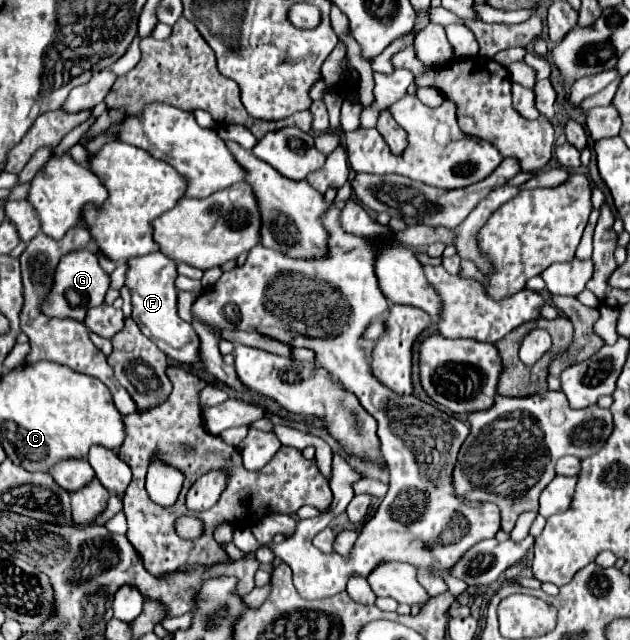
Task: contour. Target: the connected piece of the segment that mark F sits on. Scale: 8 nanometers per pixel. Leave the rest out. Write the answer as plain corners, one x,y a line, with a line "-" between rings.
156,252
154,256
142,256
140,260
128,260
128,264
130,270
126,276
126,286
132,292
132,318
138,322
140,332
148,336
170,360
188,366
200,364
200,338
194,326
180,320
176,312
176,262
162,252

